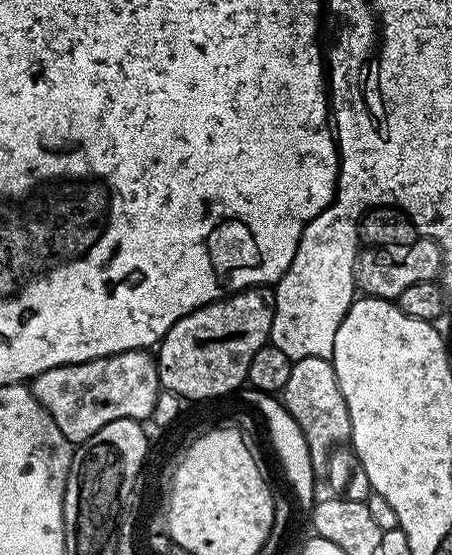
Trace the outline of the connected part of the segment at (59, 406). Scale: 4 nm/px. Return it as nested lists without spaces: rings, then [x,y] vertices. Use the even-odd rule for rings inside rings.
[[[128,350],[120,354],[112,354],[108,358],[96,358],[79,364],[56,366],[52,370],[44,370],[44,374],[35,376],[29,381],[28,387],[31,394],[52,414],[52,422],[60,426],[60,434],[70,440],[71,445],[83,444],[96,430],[104,430],[108,422],[117,420],[137,420],[146,422],[153,417],[156,398],[160,391],[158,382],[158,362],[149,351]]]

